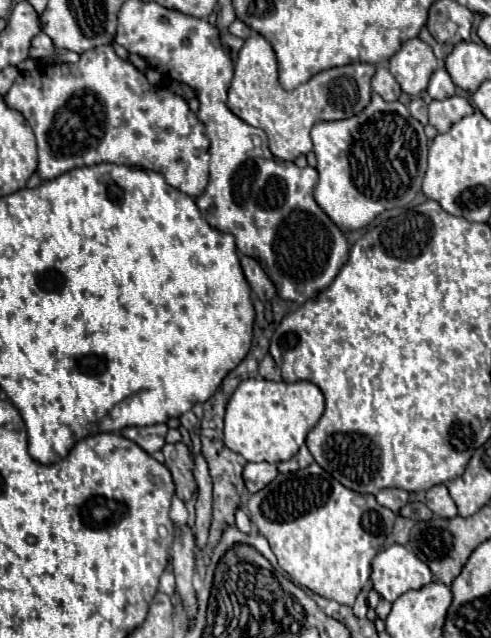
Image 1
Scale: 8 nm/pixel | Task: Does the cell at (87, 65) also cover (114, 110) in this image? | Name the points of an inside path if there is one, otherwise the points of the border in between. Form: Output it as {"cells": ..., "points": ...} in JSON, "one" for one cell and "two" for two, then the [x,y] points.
{"cells":"one","points":[[105,91]]}

